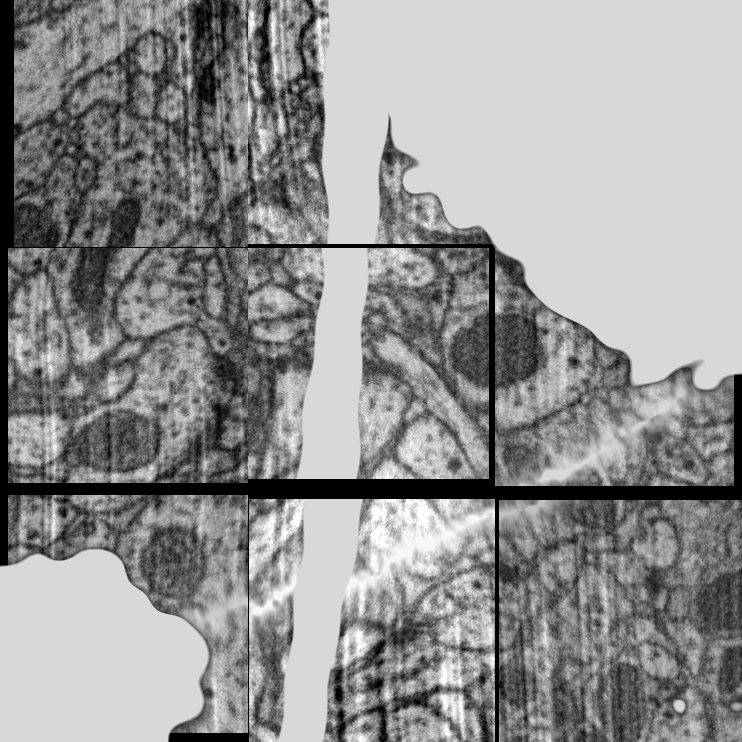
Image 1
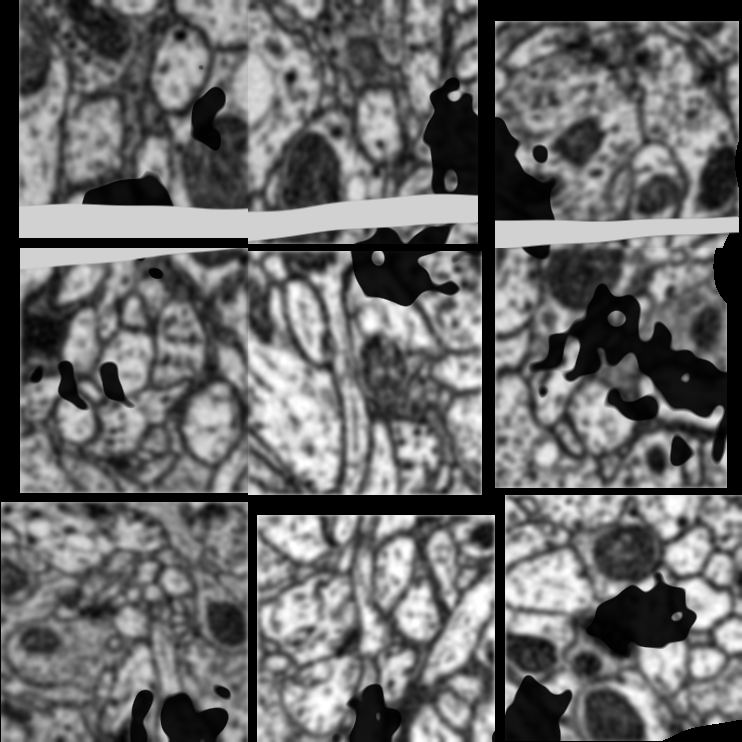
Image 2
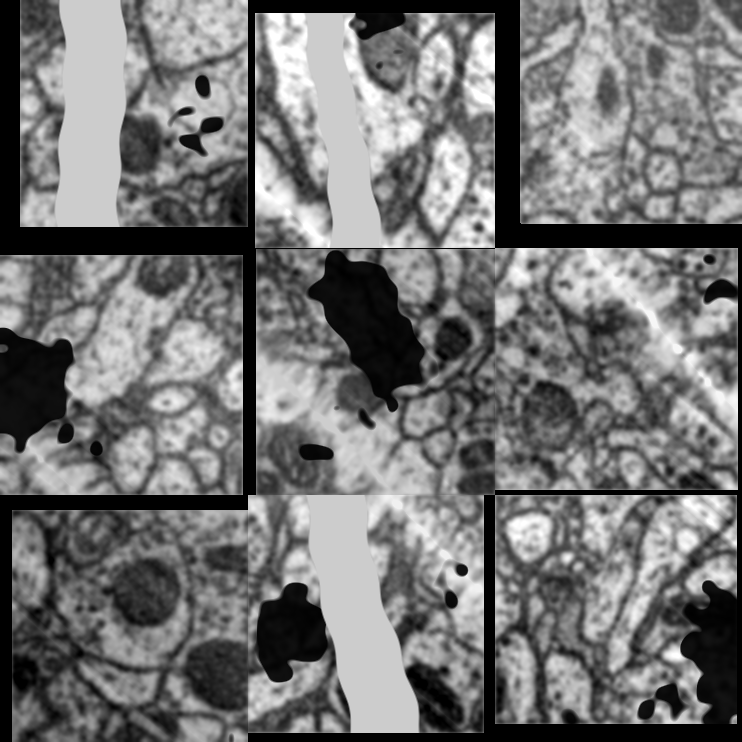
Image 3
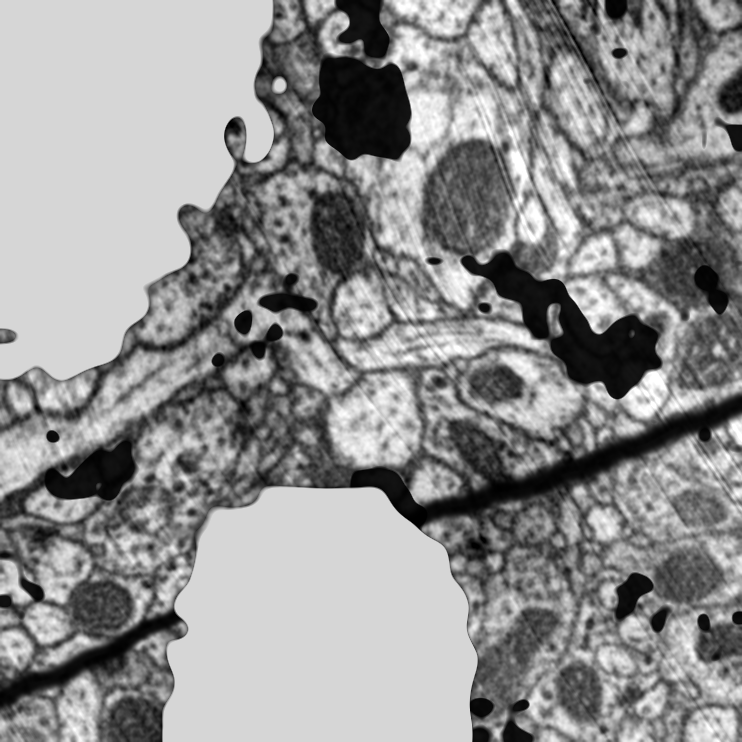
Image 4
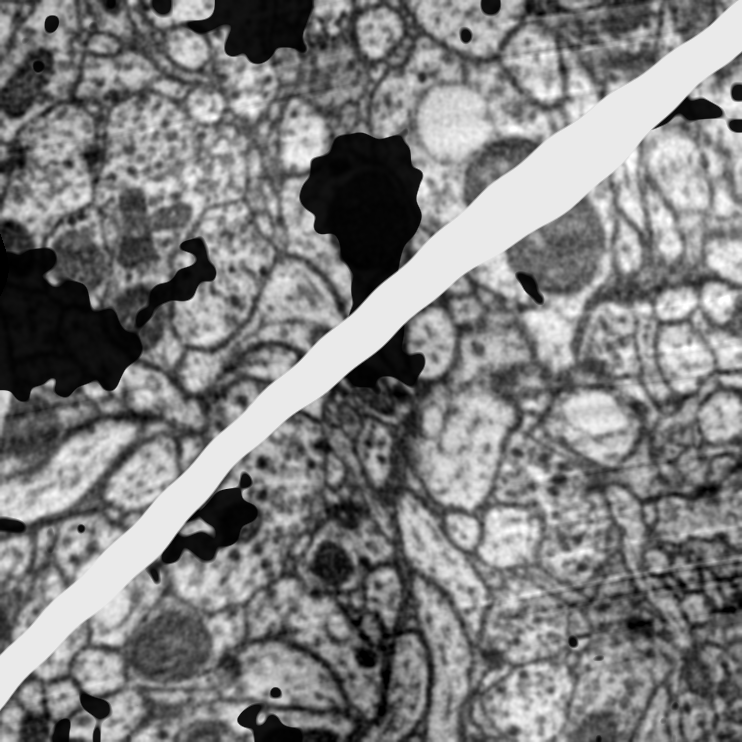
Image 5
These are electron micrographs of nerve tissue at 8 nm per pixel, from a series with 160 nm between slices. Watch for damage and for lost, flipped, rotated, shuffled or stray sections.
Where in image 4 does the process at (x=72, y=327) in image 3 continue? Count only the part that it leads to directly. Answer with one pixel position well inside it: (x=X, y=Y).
(x=734, y=207)

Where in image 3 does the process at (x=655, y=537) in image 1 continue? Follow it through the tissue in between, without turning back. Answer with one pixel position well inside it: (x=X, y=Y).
(x=593, y=112)

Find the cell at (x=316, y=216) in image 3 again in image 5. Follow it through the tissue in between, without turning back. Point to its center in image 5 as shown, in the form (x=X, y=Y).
(x=462, y=530)

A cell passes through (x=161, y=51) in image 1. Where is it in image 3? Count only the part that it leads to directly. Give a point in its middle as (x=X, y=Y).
(x=717, y=575)

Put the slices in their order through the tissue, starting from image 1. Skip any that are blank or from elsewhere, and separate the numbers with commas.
1, 4, 5, 2, 3

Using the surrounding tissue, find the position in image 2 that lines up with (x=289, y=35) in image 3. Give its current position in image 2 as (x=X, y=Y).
(x=232, y=337)

